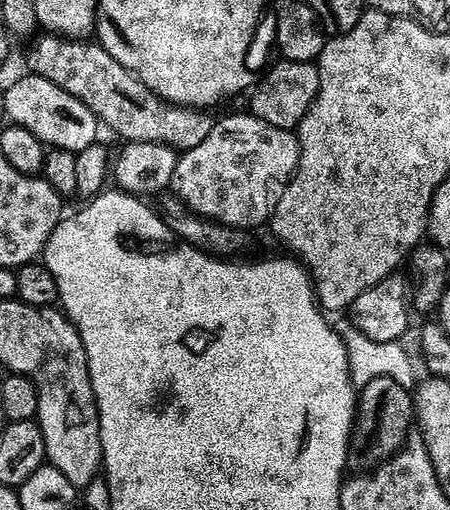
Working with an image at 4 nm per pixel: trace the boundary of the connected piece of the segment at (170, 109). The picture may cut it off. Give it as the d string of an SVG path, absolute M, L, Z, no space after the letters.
M53 32L42 34L30 50L29 69L52 80L56 88L72 92L76 100L88 104L99 123L126 142L163 142L175 152L196 148L212 132L216 118L209 109L181 106L164 100L152 88L144 85L128 68L124 68L94 40L79 40Z

